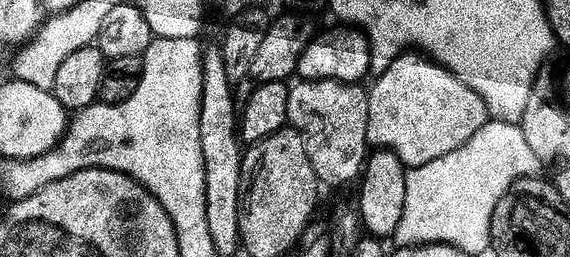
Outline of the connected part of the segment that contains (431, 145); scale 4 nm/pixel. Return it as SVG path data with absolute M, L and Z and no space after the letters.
M418 52L404 53L385 72L378 74L374 81L375 86L370 86L369 89L368 146L397 154L404 165L411 169L433 163L434 160L457 151L469 143L473 135L481 131L489 120L487 105L481 99L481 95L477 95L477 91L473 91L461 79L454 77L445 66Z

